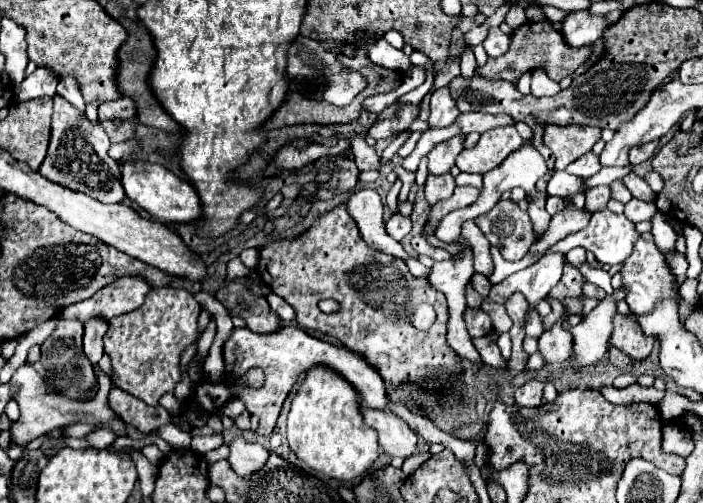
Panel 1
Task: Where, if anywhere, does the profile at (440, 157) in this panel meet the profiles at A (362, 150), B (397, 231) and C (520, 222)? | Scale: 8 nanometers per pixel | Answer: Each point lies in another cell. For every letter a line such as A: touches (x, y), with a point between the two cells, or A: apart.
A: apart
B: apart
C: apart

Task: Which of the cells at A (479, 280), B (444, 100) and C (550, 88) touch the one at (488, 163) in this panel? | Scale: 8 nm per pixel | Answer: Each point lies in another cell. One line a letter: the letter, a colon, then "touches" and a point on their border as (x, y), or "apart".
A: apart
B: apart
C: apart

